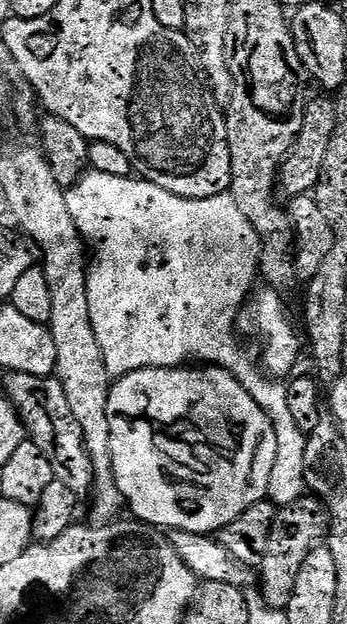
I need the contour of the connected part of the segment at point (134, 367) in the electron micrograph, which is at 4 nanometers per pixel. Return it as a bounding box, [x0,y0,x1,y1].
[66,172,307,507]

